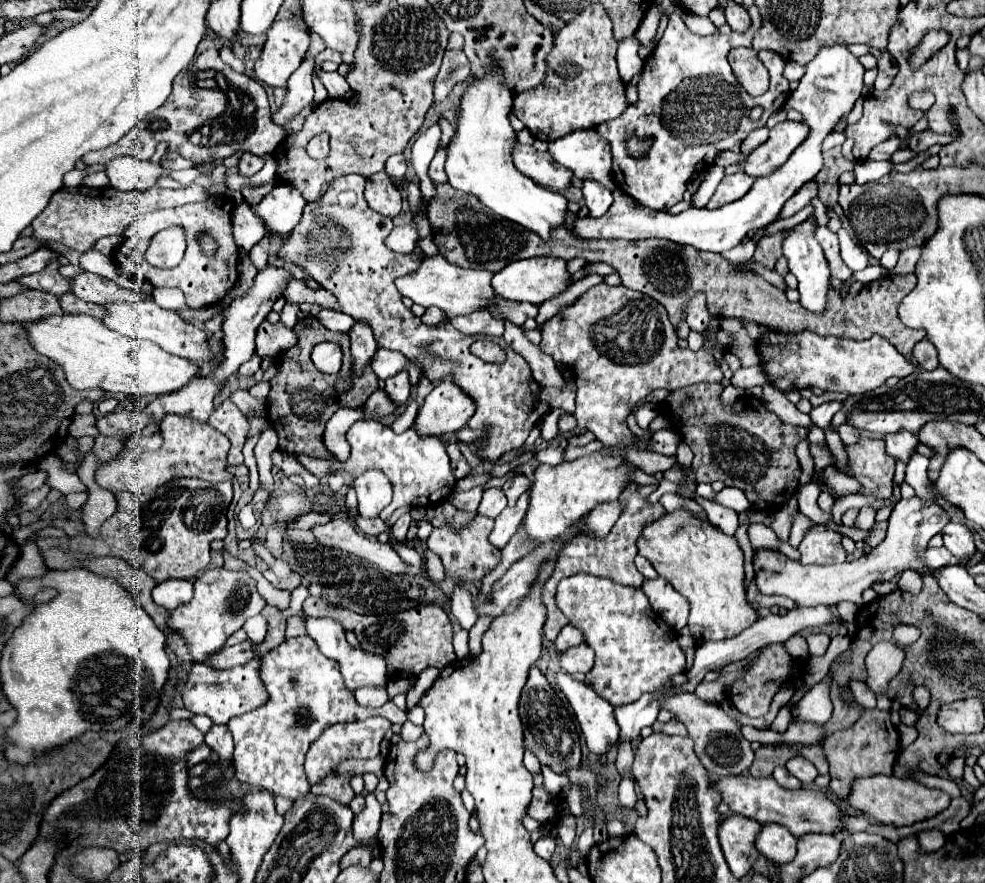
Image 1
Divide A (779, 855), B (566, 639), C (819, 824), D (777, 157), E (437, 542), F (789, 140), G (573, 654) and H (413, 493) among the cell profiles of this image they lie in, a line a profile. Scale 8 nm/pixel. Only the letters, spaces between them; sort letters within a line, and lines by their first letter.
A
B
C
D F
E
G
H

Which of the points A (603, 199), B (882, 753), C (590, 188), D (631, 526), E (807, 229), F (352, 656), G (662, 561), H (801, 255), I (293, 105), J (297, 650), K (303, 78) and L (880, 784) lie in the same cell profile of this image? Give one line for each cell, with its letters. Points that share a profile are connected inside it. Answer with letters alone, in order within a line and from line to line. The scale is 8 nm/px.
A C
B
D
E H
F
G
I K
J
L

